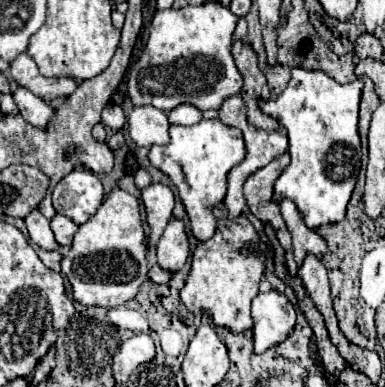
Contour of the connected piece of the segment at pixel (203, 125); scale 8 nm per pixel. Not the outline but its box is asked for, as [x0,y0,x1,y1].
[148,118,244,240]

